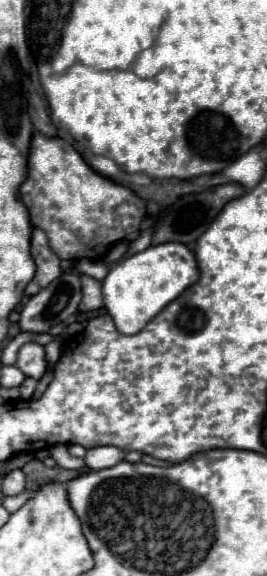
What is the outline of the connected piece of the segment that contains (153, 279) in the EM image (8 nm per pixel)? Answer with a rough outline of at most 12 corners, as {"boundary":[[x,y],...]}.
{"boundary":[[184,243],[152,245],[102,281],[104,307],[136,335],[198,263]]}

